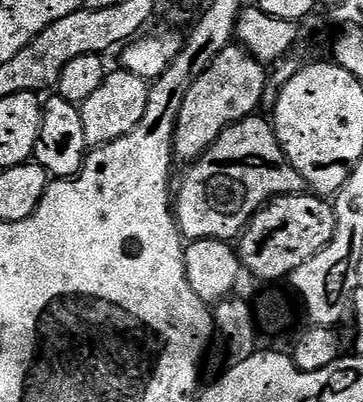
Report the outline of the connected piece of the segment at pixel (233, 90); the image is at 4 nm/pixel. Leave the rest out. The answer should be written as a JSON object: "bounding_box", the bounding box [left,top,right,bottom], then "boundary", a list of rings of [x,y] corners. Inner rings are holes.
{"bounding_box":[172,44,270,163],"boundary":[[[239,44],[227,45],[212,60],[212,66],[196,74],[186,99],[176,116],[176,133],[172,136],[172,147],[177,158],[191,163],[201,157],[208,148],[234,123],[243,117],[251,117],[257,112],[260,100],[264,97],[264,88],[269,88],[270,77],[265,66],[248,54],[248,50]]]}

